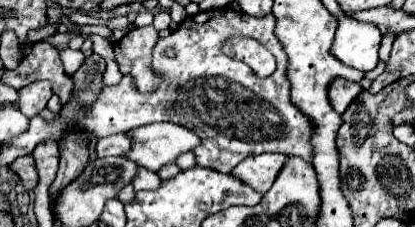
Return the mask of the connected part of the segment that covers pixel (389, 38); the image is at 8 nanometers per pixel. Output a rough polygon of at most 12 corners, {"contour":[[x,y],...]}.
{"contour":[[392,33],[382,36],[379,49],[380,61],[389,59],[394,36]]}

